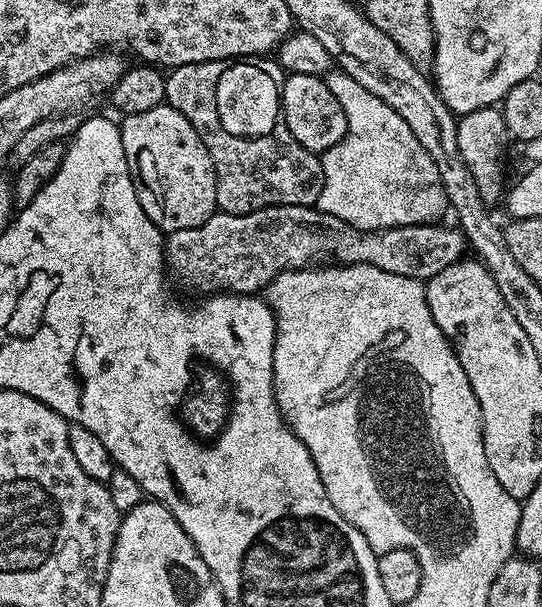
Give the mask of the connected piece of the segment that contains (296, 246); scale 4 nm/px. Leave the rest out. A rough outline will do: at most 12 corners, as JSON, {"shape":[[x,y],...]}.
{"shape":[[315,206],[217,212],[165,238],[191,290],[258,295],[281,272],[367,262],[426,280],[454,225],[353,228]]}

